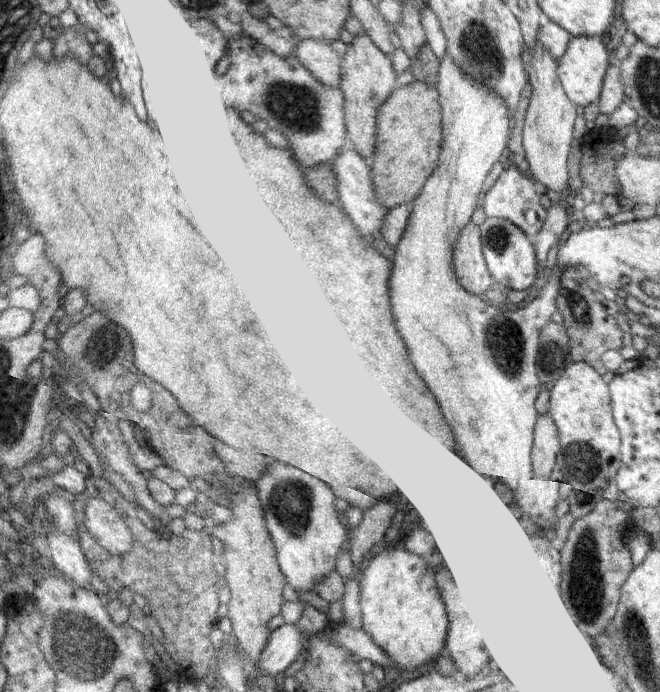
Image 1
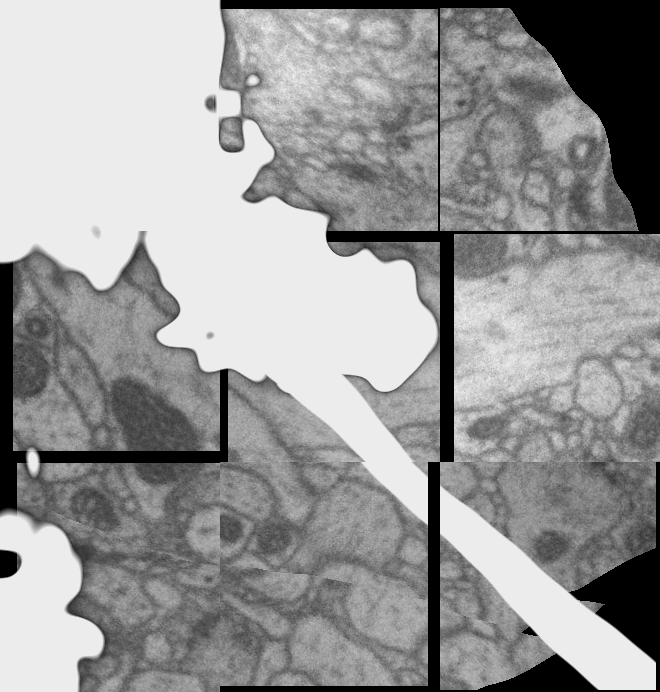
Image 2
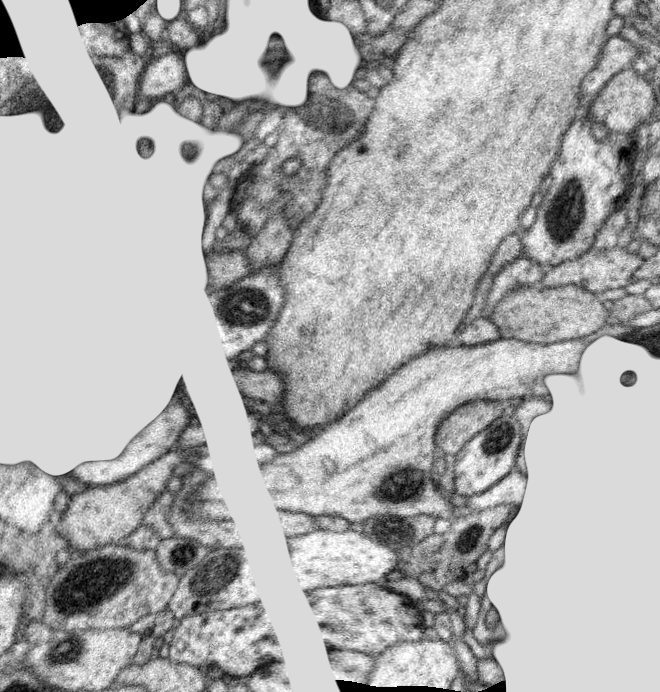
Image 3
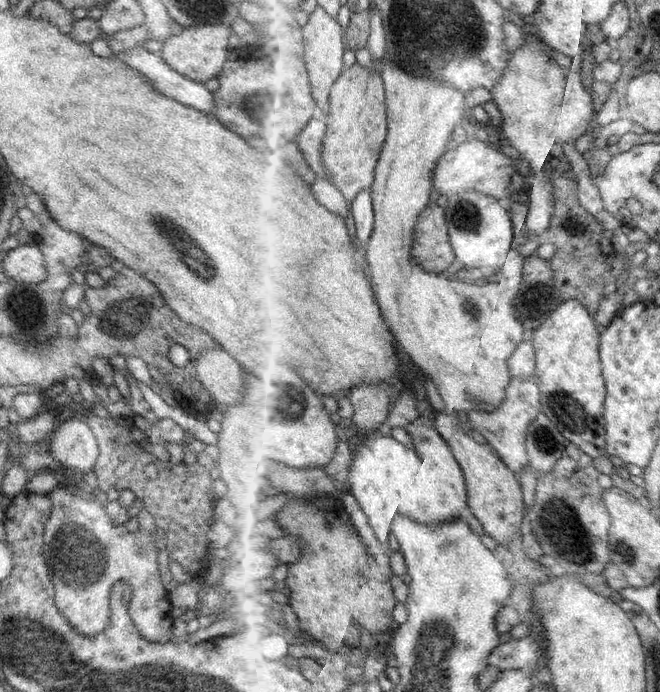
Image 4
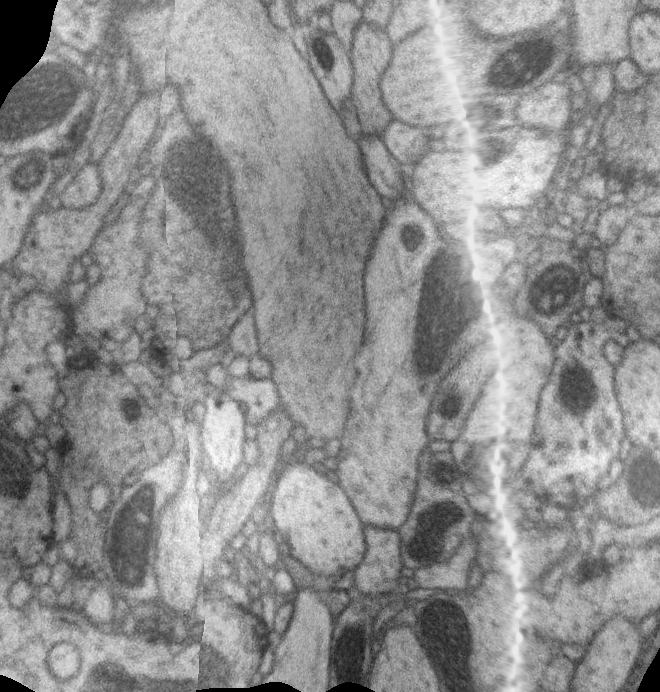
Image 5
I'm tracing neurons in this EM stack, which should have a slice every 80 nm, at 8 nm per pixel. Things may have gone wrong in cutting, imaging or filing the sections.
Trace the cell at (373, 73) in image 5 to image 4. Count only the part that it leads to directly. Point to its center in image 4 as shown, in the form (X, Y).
(323, 54)

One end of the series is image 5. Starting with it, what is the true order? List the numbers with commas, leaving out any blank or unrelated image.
5, 2, 1, 3, 4

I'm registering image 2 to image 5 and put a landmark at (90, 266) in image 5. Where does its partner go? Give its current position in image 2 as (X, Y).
(468, 170)

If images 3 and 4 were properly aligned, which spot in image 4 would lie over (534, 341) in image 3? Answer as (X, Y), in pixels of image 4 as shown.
(379, 147)

